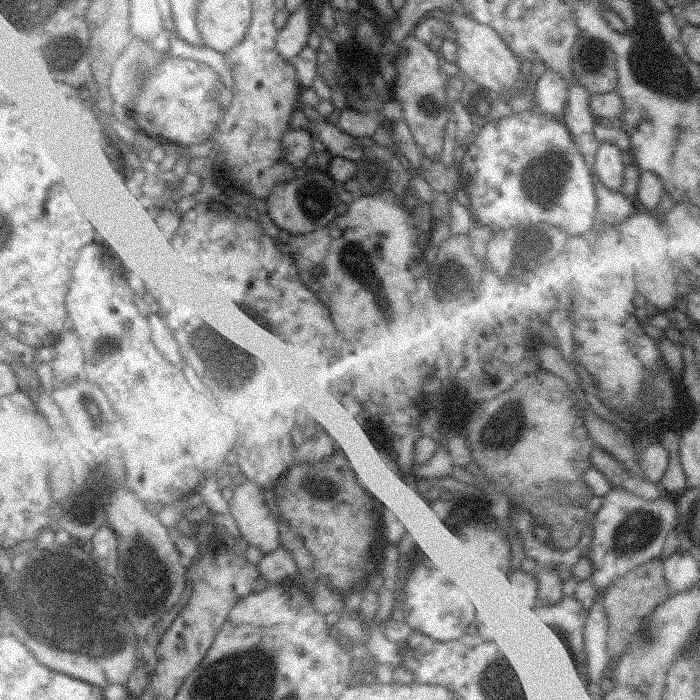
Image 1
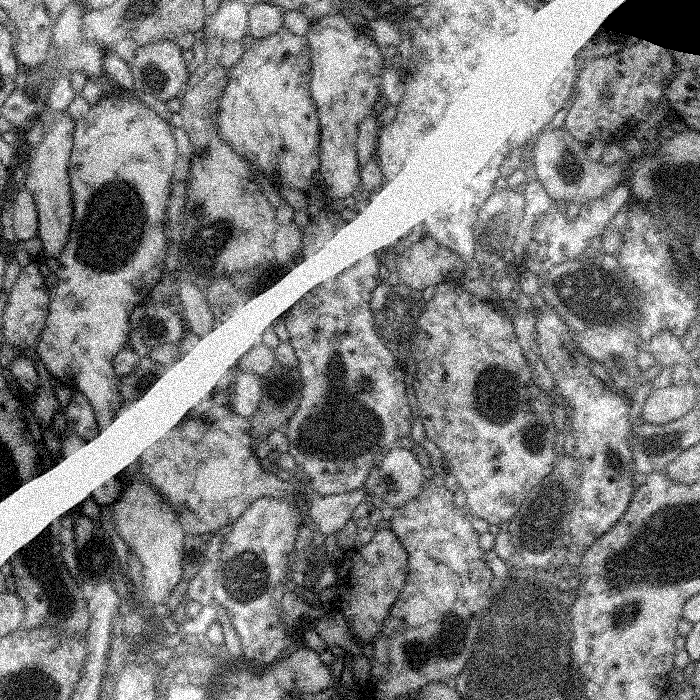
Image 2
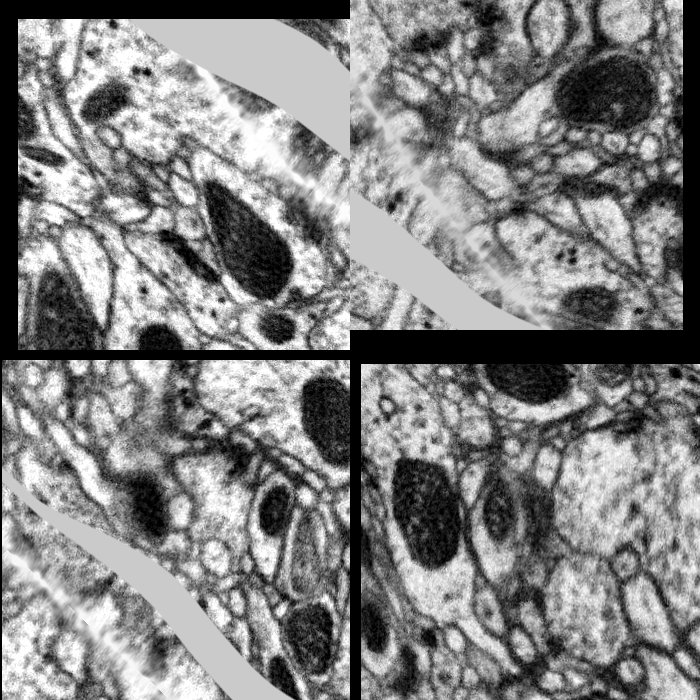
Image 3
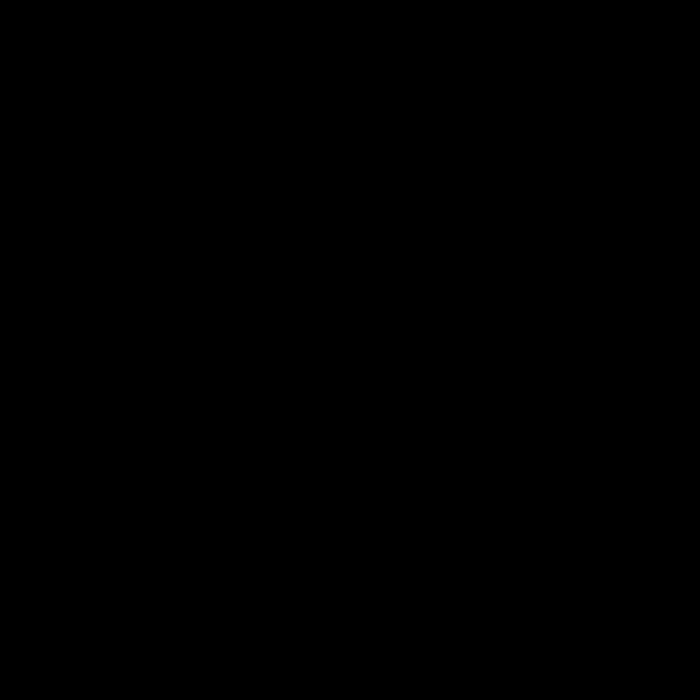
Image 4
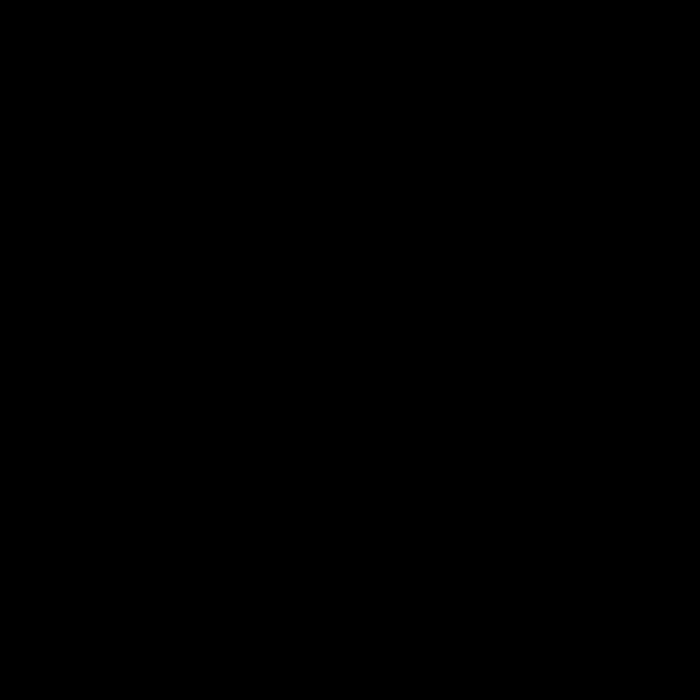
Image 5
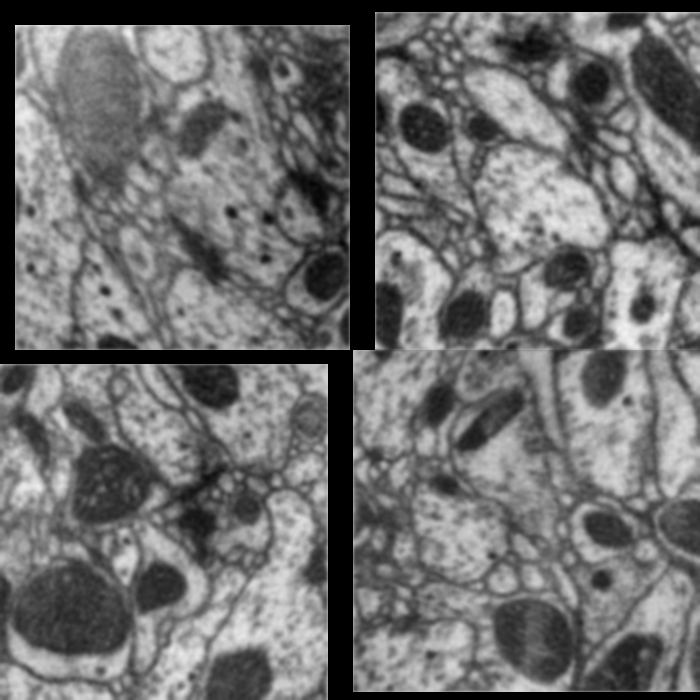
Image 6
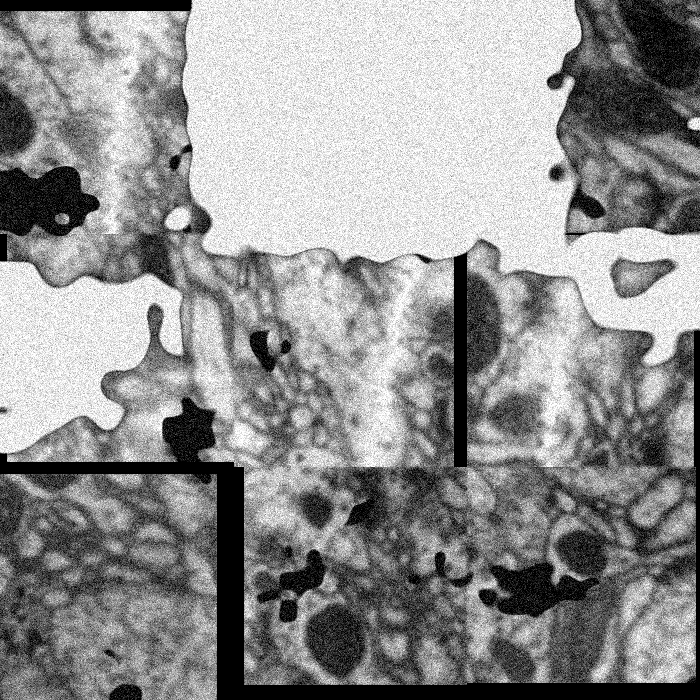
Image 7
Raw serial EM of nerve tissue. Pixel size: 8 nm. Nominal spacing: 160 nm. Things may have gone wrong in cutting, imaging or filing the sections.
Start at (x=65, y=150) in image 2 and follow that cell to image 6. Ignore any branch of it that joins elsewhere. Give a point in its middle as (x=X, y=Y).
(x=680, y=459)

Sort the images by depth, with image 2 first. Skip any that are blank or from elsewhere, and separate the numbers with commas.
2, 6, 1, 7, 3

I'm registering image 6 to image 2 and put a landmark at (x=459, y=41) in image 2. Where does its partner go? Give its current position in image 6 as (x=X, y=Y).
(x=271, y=654)

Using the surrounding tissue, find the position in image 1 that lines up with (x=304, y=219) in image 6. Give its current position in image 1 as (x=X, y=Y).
(x=297, y=150)

